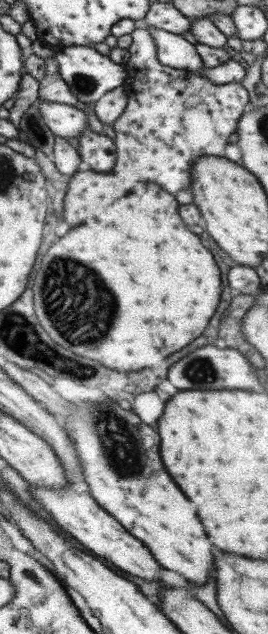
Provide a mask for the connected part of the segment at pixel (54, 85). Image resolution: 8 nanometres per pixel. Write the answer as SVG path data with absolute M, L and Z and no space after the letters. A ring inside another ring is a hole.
M55 57L44 60L46 60L46 73L44 73L44 79L40 81L38 95L54 103L66 103L75 106L78 103L78 98L72 94L68 84L58 75L59 67Z

